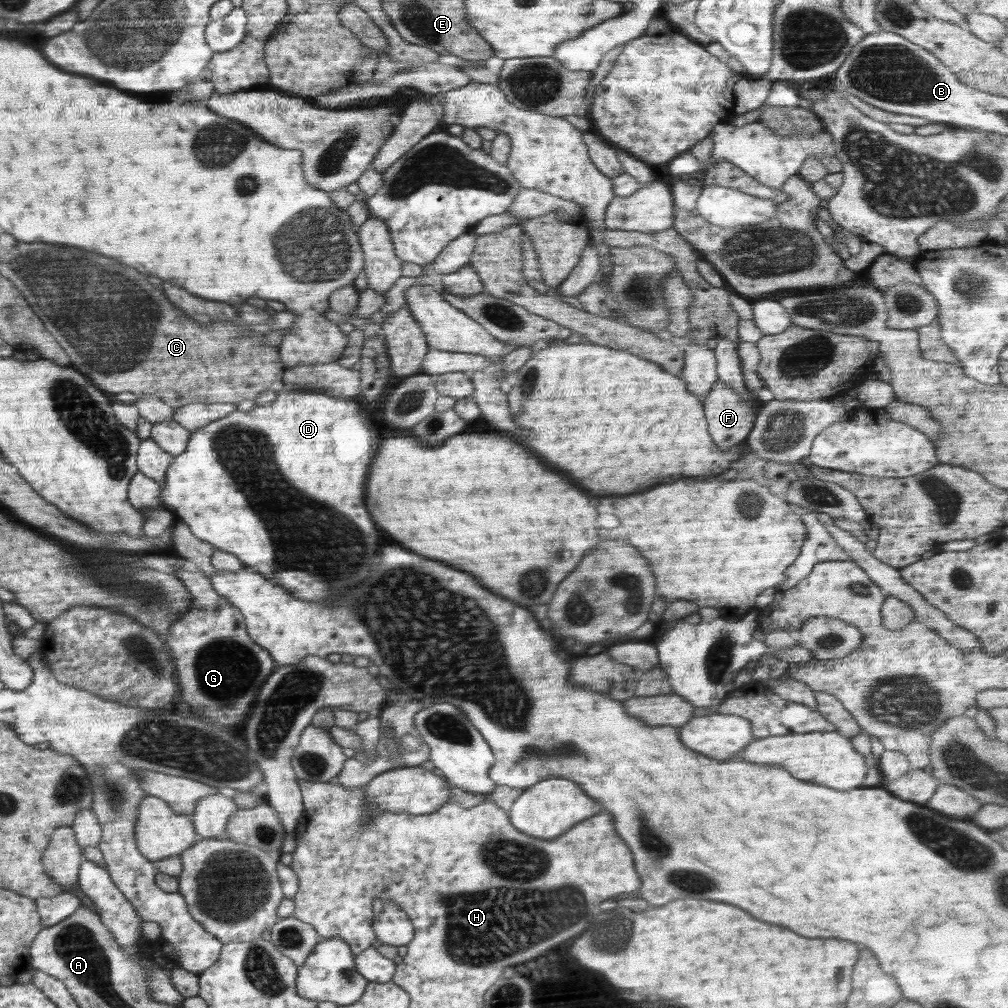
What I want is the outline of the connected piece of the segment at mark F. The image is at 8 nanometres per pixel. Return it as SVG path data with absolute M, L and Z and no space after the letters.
M719 378L703 402L707 429L721 451L746 440L758 417L752 401L747 401Z

